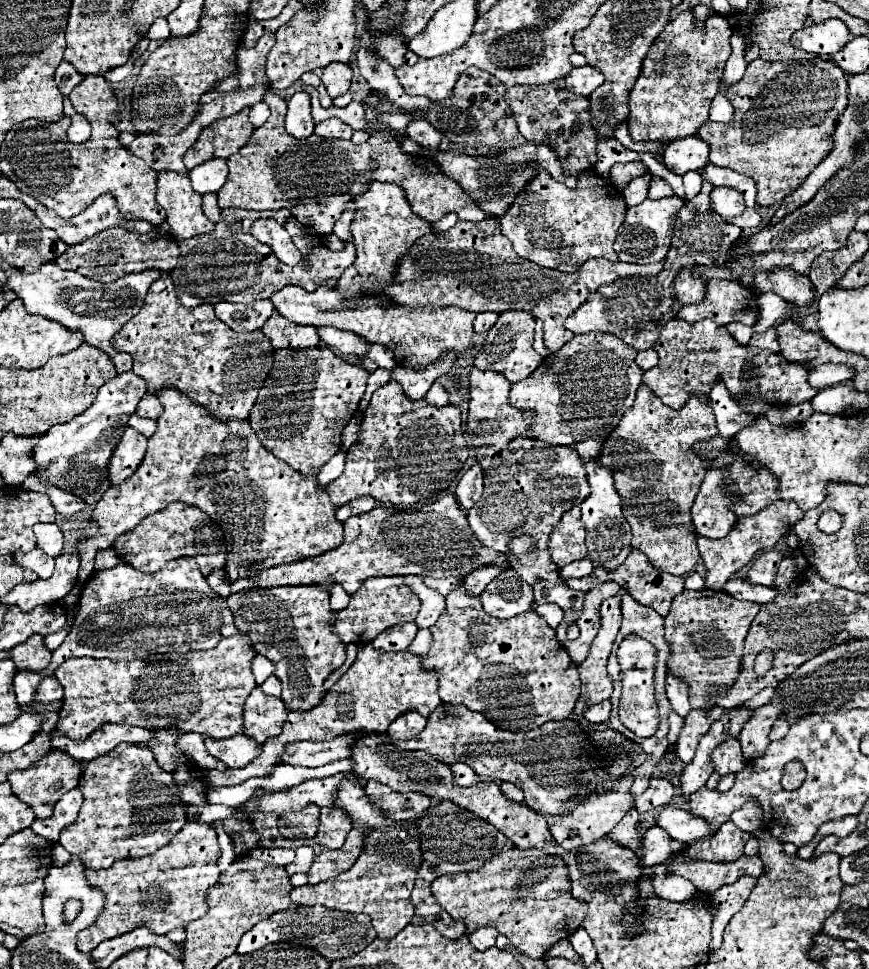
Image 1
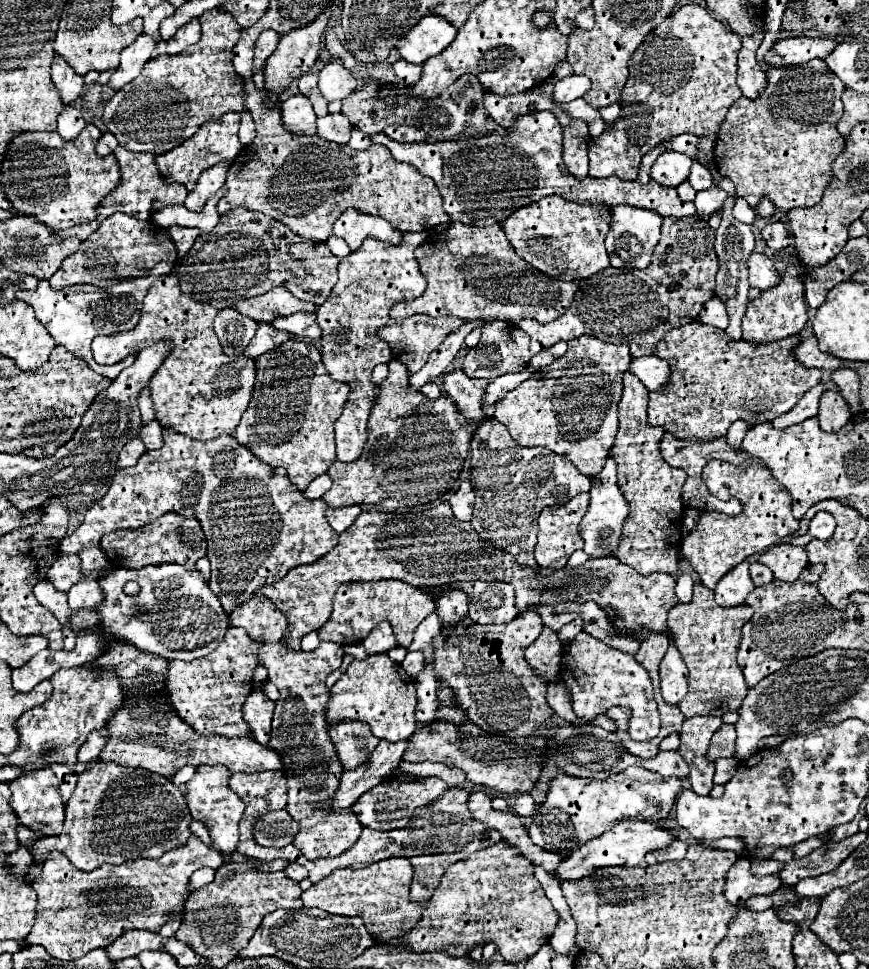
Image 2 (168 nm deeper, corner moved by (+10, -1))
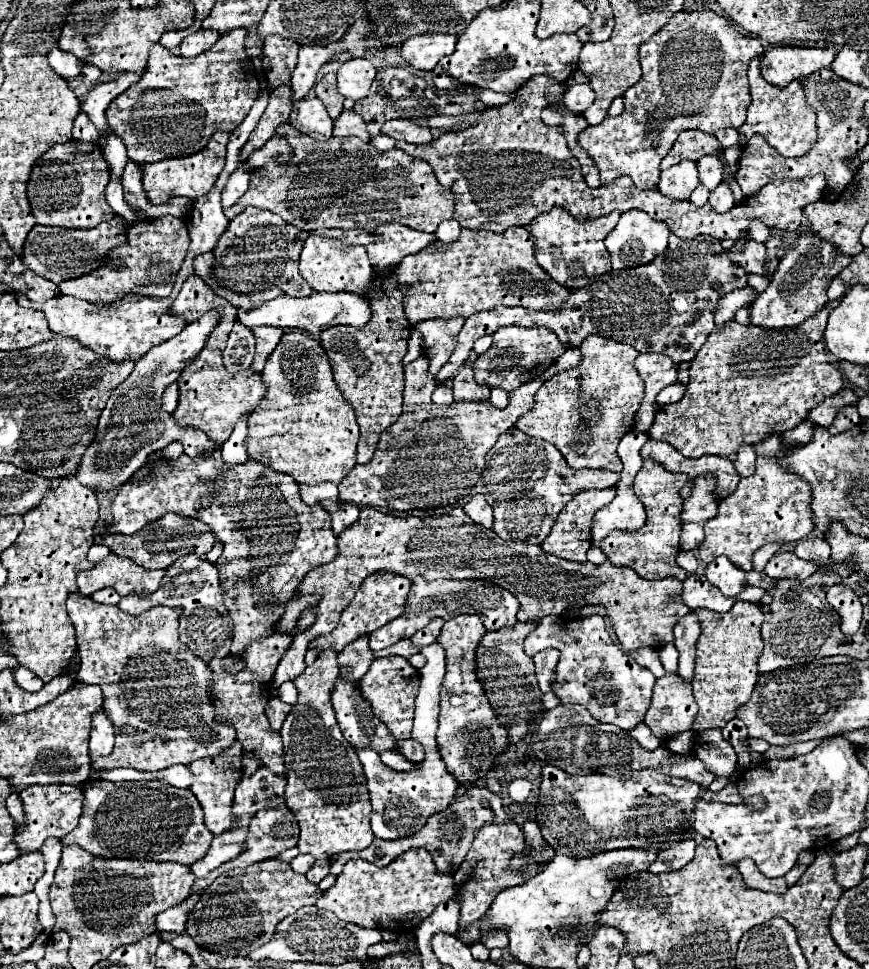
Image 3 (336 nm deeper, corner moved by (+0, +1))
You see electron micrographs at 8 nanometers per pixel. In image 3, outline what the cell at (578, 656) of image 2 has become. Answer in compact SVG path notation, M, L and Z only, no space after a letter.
M600 615L576 619L544 617L526 637L524 651L526 655L536 655L548 647L556 647L562 653L552 685L552 691L562 703L580 703L594 719L618 725L624 731L644 721L652 701L652 687L656 677L648 669L640 667L630 655L622 653L616 643L612 643Z

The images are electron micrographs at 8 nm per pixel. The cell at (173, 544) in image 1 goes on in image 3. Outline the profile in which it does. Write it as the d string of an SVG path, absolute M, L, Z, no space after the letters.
M176 513L164 515L156 523L150 523L148 527L144 527L144 531L138 531L136 535L116 535L116 533L100 535L100 527L104 527L102 521L98 521L98 525L96 525L94 543L108 545L112 549L112 553L116 553L120 557L128 557L144 569L166 569L170 563L174 563L178 557L184 557L184 555L204 557L212 549L214 539L216 539L212 529L204 521L192 519L192 517L180 517Z

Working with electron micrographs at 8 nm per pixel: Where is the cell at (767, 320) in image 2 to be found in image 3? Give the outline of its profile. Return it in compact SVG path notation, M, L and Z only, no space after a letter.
M804 233L792 245L784 251L780 265L776 273L770 279L770 285L764 293L758 295L756 303L752 305L752 325L766 327L766 329L782 329L782 327L796 327L816 315L826 303L826 289L828 283L852 261L852 257L840 255L836 247L832 247L828 241L820 239L814 233Z

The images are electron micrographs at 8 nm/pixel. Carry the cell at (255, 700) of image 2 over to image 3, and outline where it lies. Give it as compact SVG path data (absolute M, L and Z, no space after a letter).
M270 697L268 705L266 705L266 717L270 721L272 731L280 731L282 723L284 723L284 719L288 715L288 711L290 711L290 705L288 703L280 701L278 697Z

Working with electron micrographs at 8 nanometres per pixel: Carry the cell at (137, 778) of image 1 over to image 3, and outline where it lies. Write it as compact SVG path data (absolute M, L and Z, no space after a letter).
M162 779L152 781L86 781L84 791L84 809L80 815L78 827L62 837L62 845L78 845L92 853L94 857L122 857L122 859L150 859L150 861L176 861L182 865L192 865L202 859L212 843L212 833L204 825L204 813L190 789L178 789Z

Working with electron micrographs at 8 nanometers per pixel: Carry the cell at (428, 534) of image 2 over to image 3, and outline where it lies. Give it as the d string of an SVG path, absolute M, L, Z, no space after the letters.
M460 505L452 509L452 515L440 517L398 517L364 507L360 511L360 519L340 533L336 559L308 571L308 575L294 591L294 599L300 595L320 595L318 603L310 607L316 615L316 621L304 631L298 631L290 647L284 651L272 677L276 689L284 681L292 681L304 671L304 655L310 641L330 633L338 625L340 613L344 611L346 603L354 599L360 583L376 571L398 573L410 581L418 577L424 577L426 581L438 577L494 581L496 585L516 595L520 601L518 621L524 623L540 621L548 615L560 617L568 609L578 609L584 605L602 605L608 619L612 621L612 629L618 641L622 647L626 647L626 651L638 647L660 649L666 643L672 643L674 625L690 613L690 607L680 603L684 583L676 577L642 579L634 569L616 567L608 559L602 565L556 559L554 555L544 553L540 545L502 541L492 529L472 523Z

